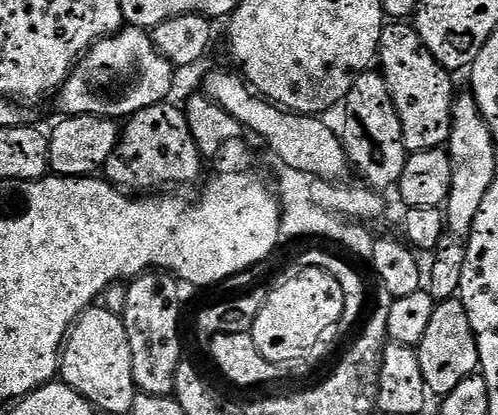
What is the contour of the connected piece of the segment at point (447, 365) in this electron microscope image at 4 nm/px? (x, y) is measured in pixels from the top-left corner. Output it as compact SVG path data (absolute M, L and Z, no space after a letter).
M458 298L436 303L433 318L425 330L425 338L421 338L417 345L417 351L421 362L421 374L432 397L447 396L461 382L465 382L465 378L476 375L479 366L477 342L473 326L469 326L469 314L465 314L465 306Z

